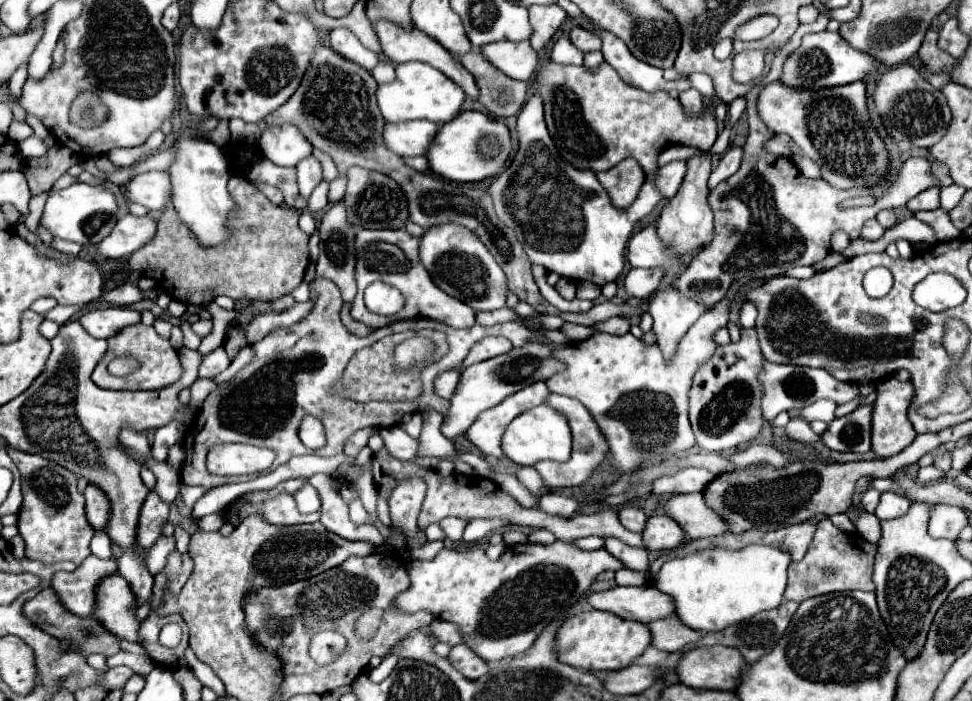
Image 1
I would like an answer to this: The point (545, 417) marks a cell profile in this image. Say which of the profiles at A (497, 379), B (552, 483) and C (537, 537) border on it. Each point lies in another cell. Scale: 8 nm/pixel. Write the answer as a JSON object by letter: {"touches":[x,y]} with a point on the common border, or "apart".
{"A":"apart","B":{"touches":[570,430]},"C":"apart"}

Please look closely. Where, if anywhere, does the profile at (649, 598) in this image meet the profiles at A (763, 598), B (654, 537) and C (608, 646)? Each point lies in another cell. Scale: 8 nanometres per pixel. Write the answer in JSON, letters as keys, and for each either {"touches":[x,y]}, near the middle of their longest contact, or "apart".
{"A":{"touches":[669,595]},"B":"apart","C":{"touches":[620,616]}}

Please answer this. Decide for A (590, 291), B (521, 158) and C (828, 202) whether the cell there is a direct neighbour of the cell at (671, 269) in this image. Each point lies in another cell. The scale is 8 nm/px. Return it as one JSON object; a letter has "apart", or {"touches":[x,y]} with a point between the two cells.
{"A":"apart","B":{"touches":[626,247]},"C":{"touches":[677,276]}}

